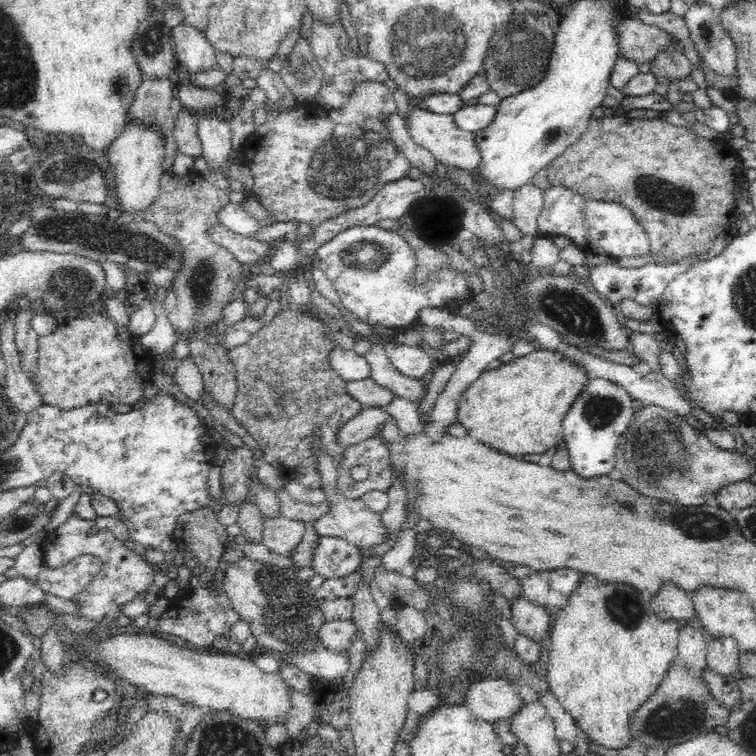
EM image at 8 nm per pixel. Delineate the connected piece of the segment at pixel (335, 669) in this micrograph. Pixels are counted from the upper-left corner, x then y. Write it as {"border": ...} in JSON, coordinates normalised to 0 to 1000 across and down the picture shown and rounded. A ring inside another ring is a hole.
{"border":[[[421,860],[415,865],[405,866],[365,866],[370,874],[377,874],[394,882],[397,888],[423,899],[455,898],[463,884],[463,868],[459,861],[440,862],[439,860]]]}

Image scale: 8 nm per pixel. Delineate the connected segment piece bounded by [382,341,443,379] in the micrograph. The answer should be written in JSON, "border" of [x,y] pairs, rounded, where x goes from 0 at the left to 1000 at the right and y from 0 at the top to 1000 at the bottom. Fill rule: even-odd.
{"border":[[[528,451],[507,452],[505,456],[519,484],[529,495],[546,501],[557,501],[566,489],[577,487],[586,476],[563,460],[534,456]]]}

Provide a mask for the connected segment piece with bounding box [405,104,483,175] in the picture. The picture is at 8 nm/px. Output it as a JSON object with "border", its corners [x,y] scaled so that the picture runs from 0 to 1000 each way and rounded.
{"border":[[[542,138],[542,156],[536,161],[542,179],[550,190],[567,200],[577,210],[582,221],[603,221],[618,225],[620,229],[634,230],[638,206],[628,176],[611,172],[604,167],[598,152],[582,152],[553,143]]]}

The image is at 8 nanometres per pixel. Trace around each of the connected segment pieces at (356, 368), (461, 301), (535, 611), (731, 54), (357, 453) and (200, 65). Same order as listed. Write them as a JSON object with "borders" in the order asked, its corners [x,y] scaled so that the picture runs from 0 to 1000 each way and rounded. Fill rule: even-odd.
{"borders":[[[[466,462],[437,463],[437,484],[456,504],[481,503],[489,500],[489,480]]],[[[499,298],[458,302],[421,328],[413,349],[438,370],[452,405],[474,425],[489,430],[540,435],[553,422],[558,407],[585,407],[595,415],[611,415],[611,410],[622,410],[627,394],[632,394],[619,377],[627,357],[611,357],[611,352],[601,352],[595,341],[593,349],[579,349],[560,374],[545,374],[552,352],[548,331],[524,306]]],[[[693,788],[675,798],[677,807],[676,821],[693,839],[714,852],[717,843],[726,835],[726,810],[720,802],[706,800]]],[[[931,3],[913,8],[905,21],[919,66],[933,86],[950,101],[974,101],[975,82],[971,57],[952,32],[952,19],[935,11]]],[[[497,575],[460,591],[451,612],[452,622],[447,622],[446,648],[452,656],[468,661],[478,660],[489,648],[512,651],[520,639],[515,614],[513,586],[508,578]],[[476,614],[487,620],[487,632],[474,638],[464,636],[463,622]]],[[[235,32],[228,45],[233,82],[246,87],[251,98],[278,93],[287,85],[286,66],[266,40],[257,34]]]]}

